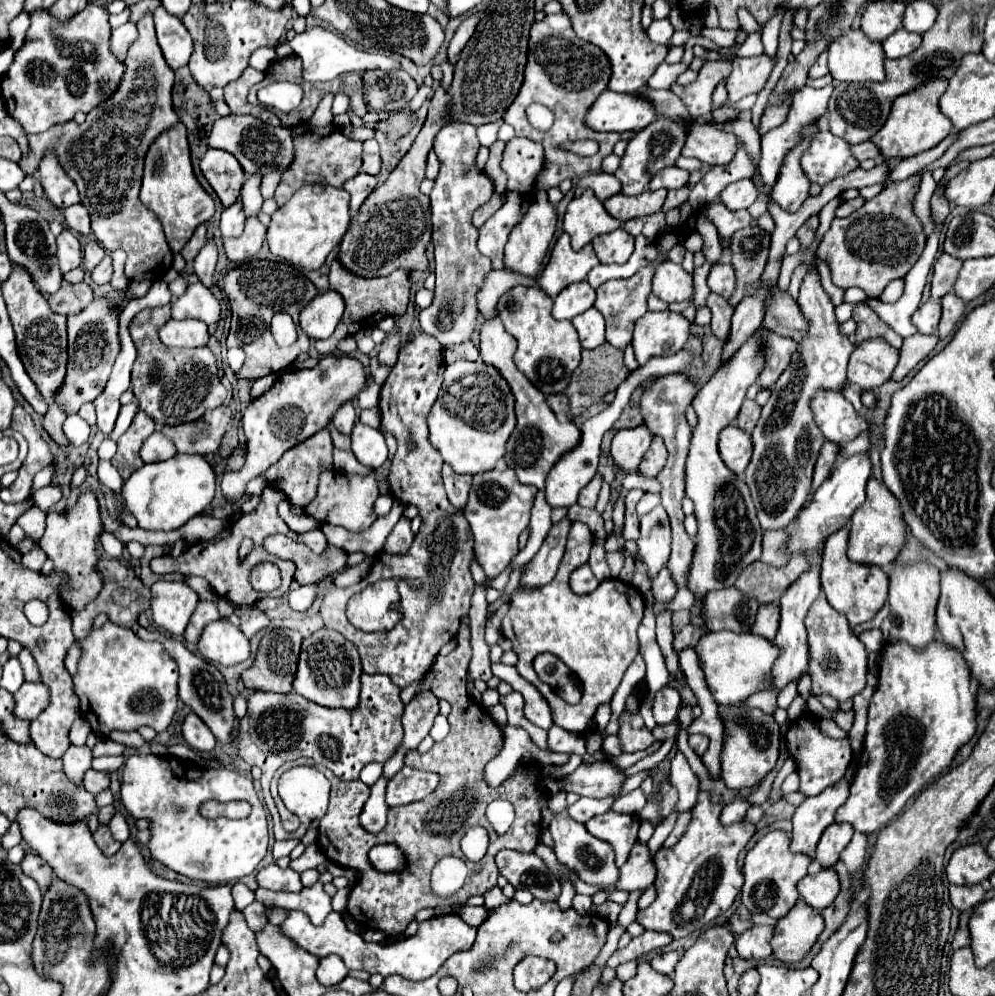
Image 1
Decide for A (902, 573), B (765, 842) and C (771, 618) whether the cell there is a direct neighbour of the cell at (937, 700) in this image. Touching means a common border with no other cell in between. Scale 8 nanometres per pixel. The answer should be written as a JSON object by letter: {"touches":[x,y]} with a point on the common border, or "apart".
{"A":{"touches":[912,646]},"B":"apart","C":"apart"}

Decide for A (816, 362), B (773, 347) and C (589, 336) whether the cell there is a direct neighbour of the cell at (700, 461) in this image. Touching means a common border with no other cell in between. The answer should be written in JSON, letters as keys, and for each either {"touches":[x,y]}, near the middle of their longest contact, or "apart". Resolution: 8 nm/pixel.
{"A":{"touches":[753,505]},"B":{"touches":[764,356]},"C":"apart"}

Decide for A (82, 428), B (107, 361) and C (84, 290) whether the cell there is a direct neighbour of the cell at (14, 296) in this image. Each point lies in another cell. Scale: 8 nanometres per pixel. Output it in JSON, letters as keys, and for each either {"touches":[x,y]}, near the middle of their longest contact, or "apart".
{"A":{"touches":[63,432]},"B":{"touches":[65,371]},"C":{"touches":[50,307]}}

